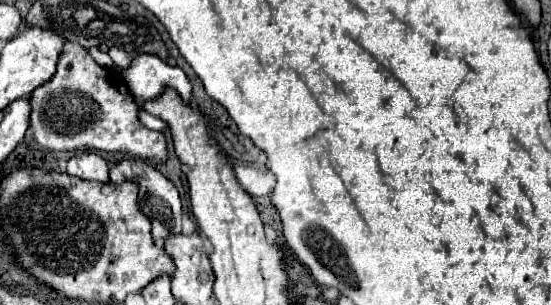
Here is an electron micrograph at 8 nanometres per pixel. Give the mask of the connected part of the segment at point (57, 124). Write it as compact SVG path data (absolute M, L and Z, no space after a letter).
M68 42L58 60L54 78L32 92L30 128L34 140L50 150L102 150L164 162L168 148L162 132L148 130L138 120L138 110L124 76L116 66L104 68L92 60L86 48Z

